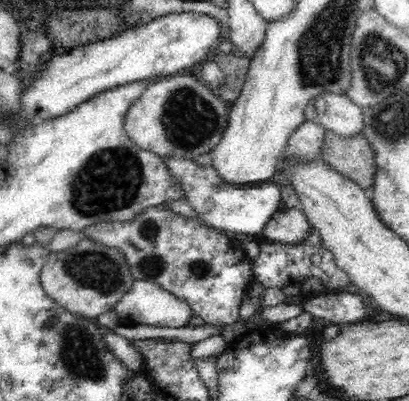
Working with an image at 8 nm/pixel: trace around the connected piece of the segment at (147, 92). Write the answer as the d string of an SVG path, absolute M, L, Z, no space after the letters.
M168 75L170 75L170 77L162 77L160 81L158 81L158 78L150 79L147 85L143 87L142 94L130 103L130 106L127 107L125 115L125 130L127 131L128 137L135 143L136 147L140 149L150 151L152 154L156 153L156 155L162 158L170 156L178 157L179 159L194 160L199 155L206 153L210 148L214 149L217 143L221 140L221 137L224 136L225 129L228 128L230 106L224 98L218 96L214 92L211 92L203 83L196 81L194 77L188 77L188 75Z

